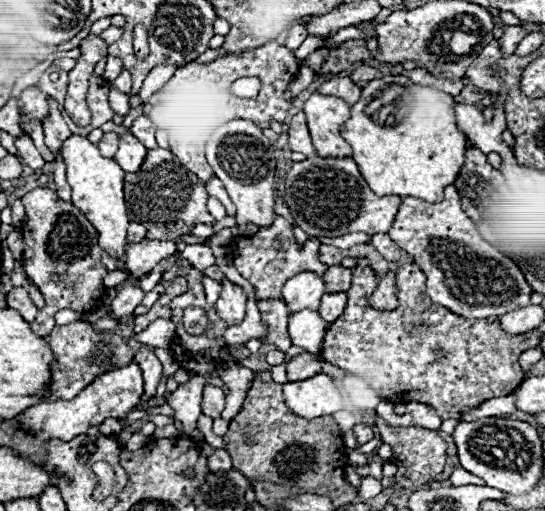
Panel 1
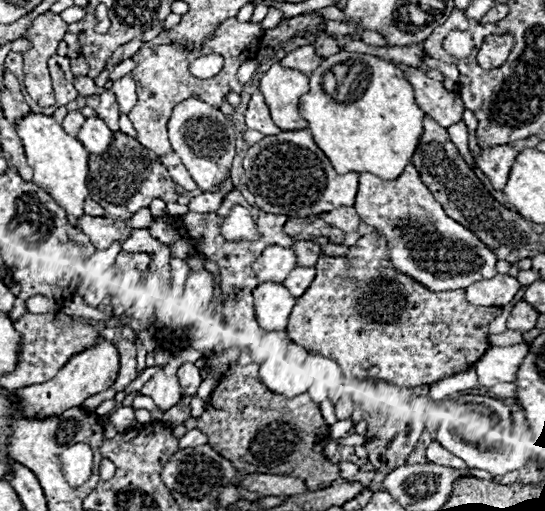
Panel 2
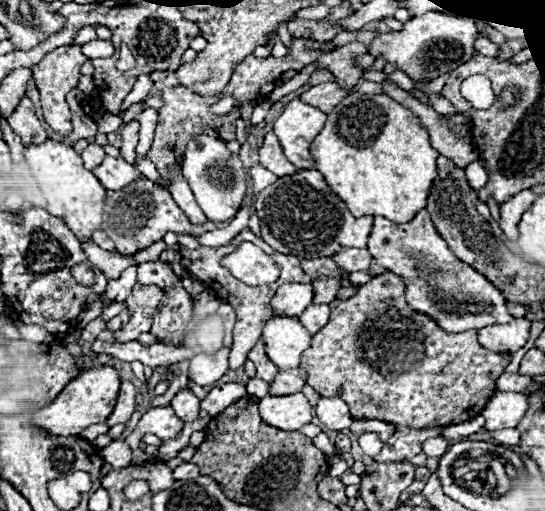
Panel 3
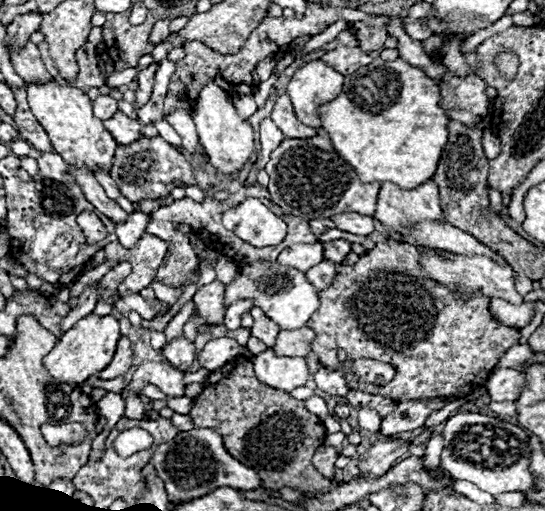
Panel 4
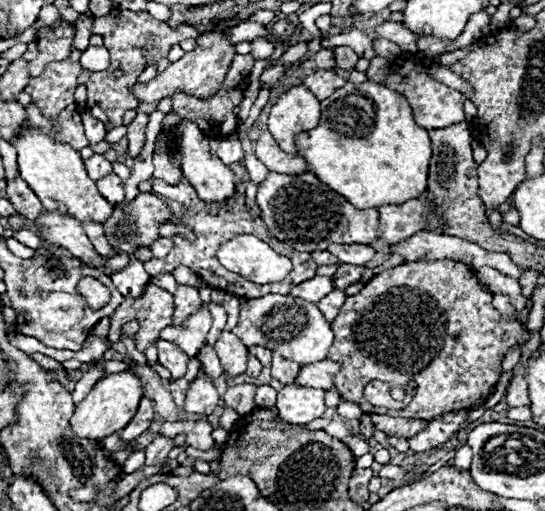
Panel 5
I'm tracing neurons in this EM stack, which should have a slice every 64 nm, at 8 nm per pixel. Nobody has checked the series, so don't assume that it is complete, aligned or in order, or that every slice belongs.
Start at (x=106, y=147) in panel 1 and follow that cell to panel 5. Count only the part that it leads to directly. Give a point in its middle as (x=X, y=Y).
(x=97, y=167)

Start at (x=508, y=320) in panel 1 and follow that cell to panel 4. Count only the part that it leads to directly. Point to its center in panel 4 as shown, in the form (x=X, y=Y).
(x=515, y=317)

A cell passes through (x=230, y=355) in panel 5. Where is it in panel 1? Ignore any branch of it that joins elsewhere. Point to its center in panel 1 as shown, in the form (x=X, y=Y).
(x=231, y=306)

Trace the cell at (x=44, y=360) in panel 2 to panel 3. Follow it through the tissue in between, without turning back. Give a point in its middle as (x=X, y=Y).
(x=40, y=372)

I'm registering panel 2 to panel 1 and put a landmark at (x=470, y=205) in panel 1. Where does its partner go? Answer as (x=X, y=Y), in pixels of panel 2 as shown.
(x=432, y=180)

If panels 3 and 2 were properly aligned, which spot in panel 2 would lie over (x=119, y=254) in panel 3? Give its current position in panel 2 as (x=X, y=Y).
(x=106, y=218)

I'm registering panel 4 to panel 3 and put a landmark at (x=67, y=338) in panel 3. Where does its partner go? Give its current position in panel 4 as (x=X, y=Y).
(x=70, y=288)

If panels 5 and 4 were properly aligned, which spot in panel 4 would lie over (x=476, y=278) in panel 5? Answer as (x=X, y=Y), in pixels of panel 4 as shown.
(x=473, y=270)

